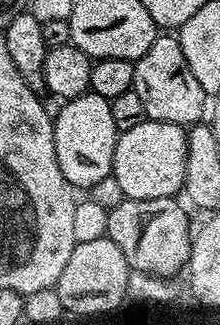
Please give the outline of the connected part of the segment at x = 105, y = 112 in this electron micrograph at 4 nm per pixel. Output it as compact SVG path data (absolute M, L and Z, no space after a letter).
M90 91L80 97L64 100L59 114L54 114L57 163L61 163L61 175L69 179L76 190L89 191L92 186L112 176L113 155L119 142L119 128L113 123L111 103Z

